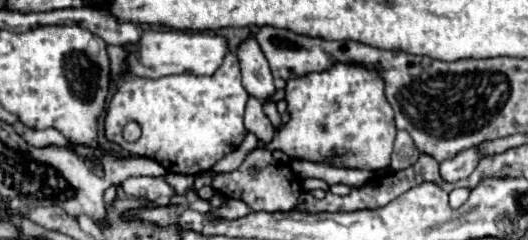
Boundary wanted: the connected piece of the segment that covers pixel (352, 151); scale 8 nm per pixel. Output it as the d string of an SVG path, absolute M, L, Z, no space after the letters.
M333 64L325 72L311 72L305 76L297 76L287 80L285 86L285 102L291 120L283 130L275 134L275 138L267 146L269 150L281 150L293 160L311 160L323 162L337 168L359 168L359 170L383 170L389 168L391 148L395 142L395 118L393 108L385 100L385 82L383 76L375 68L367 68L365 64Z

